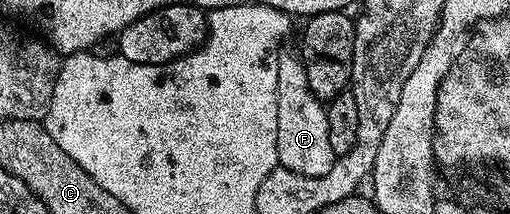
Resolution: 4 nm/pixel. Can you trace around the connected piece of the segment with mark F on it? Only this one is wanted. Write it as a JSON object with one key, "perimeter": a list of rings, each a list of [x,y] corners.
{"perimeter":[[[279,54],[278,76],[276,77],[276,149],[281,166],[287,167],[292,173],[300,173],[304,177],[320,177],[332,169],[335,153],[328,141],[328,117],[323,100],[317,99],[308,85],[306,64],[297,54]]]}

